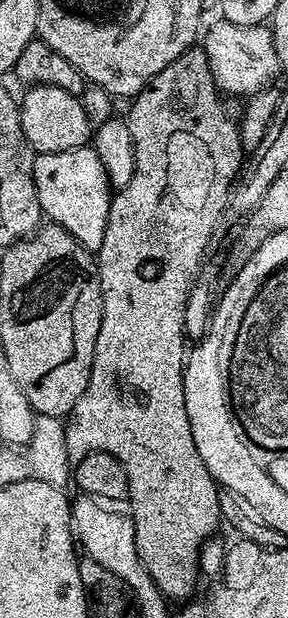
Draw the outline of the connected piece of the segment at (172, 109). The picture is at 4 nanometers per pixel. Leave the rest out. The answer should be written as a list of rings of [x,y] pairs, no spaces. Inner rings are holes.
[[[190,49],[183,52],[178,59],[171,61],[171,65],[167,65],[167,69],[163,69],[163,73],[156,75],[138,95],[132,96],[130,103],[133,104],[129,107],[127,122],[133,138],[135,173],[131,177],[131,181],[127,181],[127,185],[120,188],[110,198],[107,233],[103,233],[103,245],[95,252],[95,270],[101,282],[101,296],[103,297],[103,317],[99,325],[101,338],[95,345],[95,357],[91,365],[91,377],[87,381],[87,389],[83,389],[83,397],[79,397],[79,401],[75,401],[72,411],[64,420],[66,449],[70,460],[76,461],[96,451],[102,451],[115,456],[123,465],[129,486],[127,504],[129,503],[128,510],[131,512],[134,523],[135,549],[138,551],[138,557],[141,559],[146,573],[150,575],[151,580],[169,601],[174,601],[174,599],[185,601],[192,596],[189,594],[196,589],[197,579],[199,580],[200,549],[208,539],[214,538],[218,534],[217,526],[222,526],[223,523],[219,509],[221,491],[211,477],[211,473],[207,473],[207,465],[203,465],[203,461],[199,457],[199,449],[195,449],[195,437],[191,437],[191,421],[187,421],[187,405],[183,402],[183,373],[187,358],[185,306],[189,290],[193,288],[194,282],[202,270],[201,258],[204,257],[205,250],[208,249],[209,242],[213,239],[213,230],[216,229],[221,214],[223,216],[226,214],[231,188],[243,167],[243,148],[238,120],[229,116],[224,101],[226,102],[222,92],[217,90],[217,85],[211,77],[211,69],[204,50],[201,49]],[[116,383],[129,387],[129,395],[124,395],[116,387]]]

